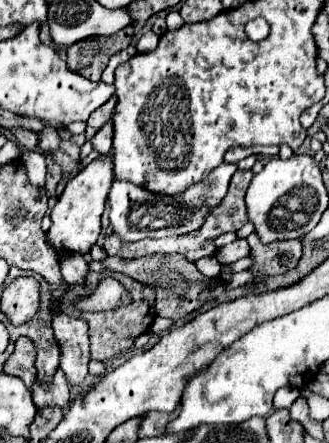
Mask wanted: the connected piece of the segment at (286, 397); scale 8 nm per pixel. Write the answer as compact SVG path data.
M282 387L278 393L276 393L276 397L274 397L274 407L272 407L272 411L268 413L268 415L264 415L264 419L268 419L274 411L278 411L278 409L288 409L296 399L298 399L298 395L300 395L300 391L296 389L296 387Z

